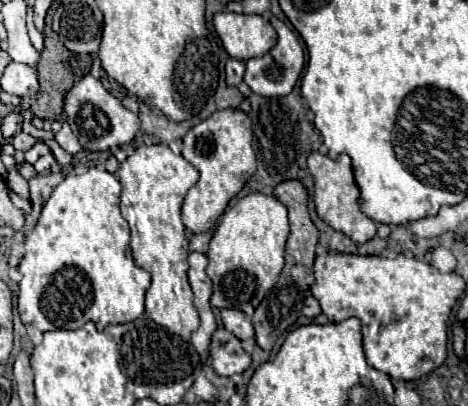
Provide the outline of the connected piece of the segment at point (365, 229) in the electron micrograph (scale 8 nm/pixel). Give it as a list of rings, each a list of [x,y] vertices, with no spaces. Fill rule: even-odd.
[[[312,152],[308,156],[308,170],[314,178],[314,206],[316,214],[334,230],[344,232],[348,238],[352,238],[358,244],[368,242],[370,238],[376,236],[376,224],[368,216],[360,212],[358,206],[358,186],[354,182],[350,158],[346,154],[338,156],[336,160],[330,160],[328,156],[320,152]]]

